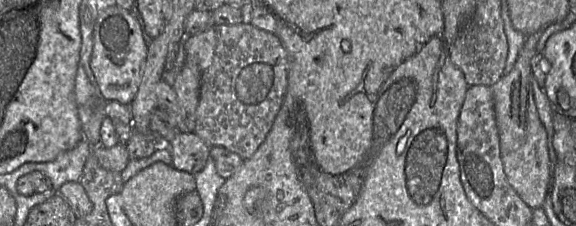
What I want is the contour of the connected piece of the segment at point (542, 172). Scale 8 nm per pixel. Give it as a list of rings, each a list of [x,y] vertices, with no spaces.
[[[542,32],[525,37],[513,69],[491,87],[504,172],[509,184],[531,209],[542,208],[552,179],[547,132],[539,119],[529,82],[531,60]]]

